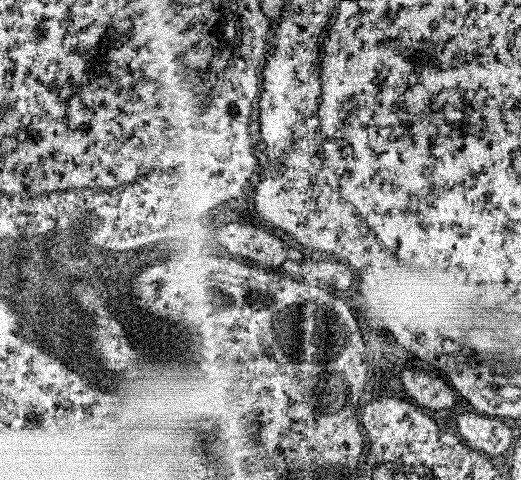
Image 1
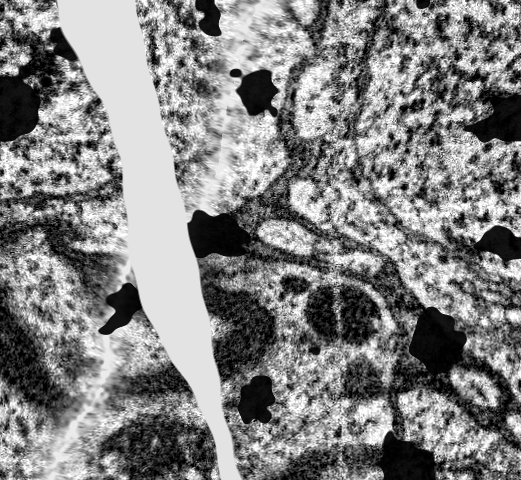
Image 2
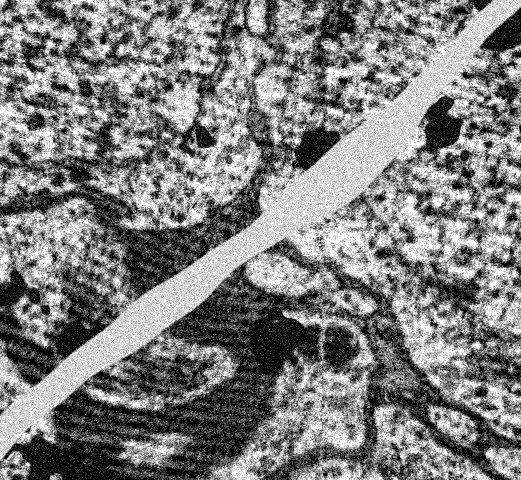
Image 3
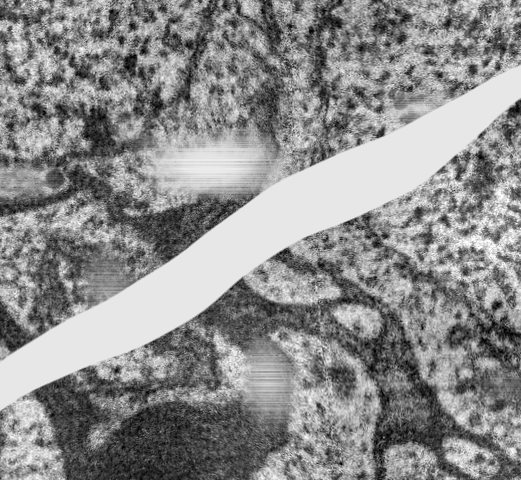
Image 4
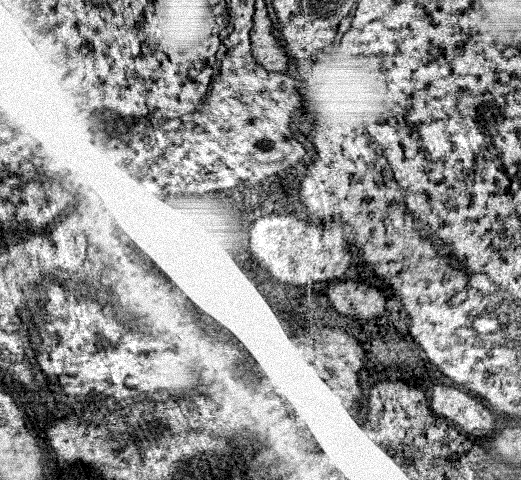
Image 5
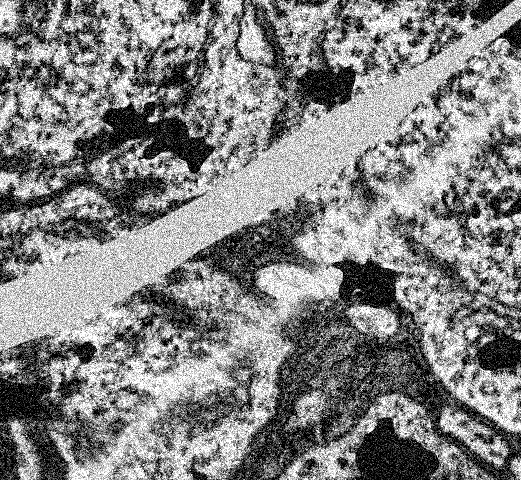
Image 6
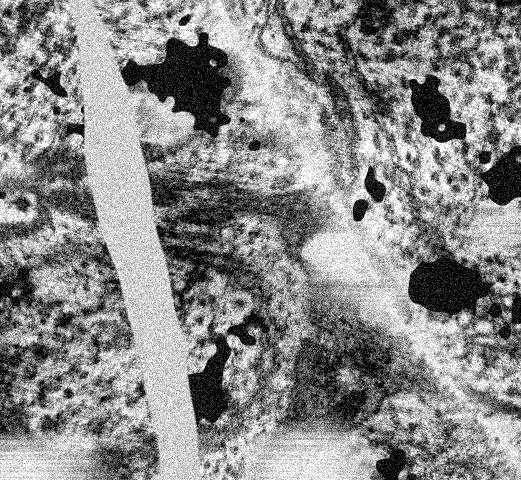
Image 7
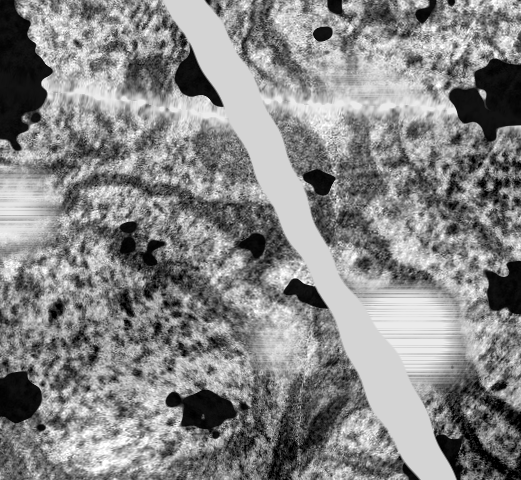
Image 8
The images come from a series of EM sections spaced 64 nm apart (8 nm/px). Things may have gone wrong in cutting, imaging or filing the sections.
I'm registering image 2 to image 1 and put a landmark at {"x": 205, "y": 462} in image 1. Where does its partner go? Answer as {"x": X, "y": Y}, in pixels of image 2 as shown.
{"x": 201, "y": 444}

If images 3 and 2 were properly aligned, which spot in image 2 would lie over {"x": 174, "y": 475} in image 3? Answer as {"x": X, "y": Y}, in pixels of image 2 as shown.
{"x": 159, "y": 453}

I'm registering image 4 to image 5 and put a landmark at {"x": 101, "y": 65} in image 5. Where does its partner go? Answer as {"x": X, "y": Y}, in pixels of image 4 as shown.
{"x": 72, "y": 65}

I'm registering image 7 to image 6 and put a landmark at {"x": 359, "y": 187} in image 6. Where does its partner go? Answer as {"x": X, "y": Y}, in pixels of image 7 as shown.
{"x": 379, "y": 140}

